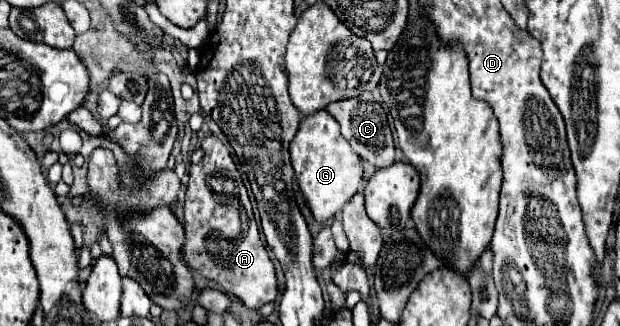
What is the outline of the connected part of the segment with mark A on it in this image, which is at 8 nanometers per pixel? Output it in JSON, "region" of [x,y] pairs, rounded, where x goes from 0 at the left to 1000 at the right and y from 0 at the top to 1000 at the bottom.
{"region":[[[339,414],[323,451],[329,457],[329,482],[303,525],[300,604],[294,623],[300,709],[294,794],[303,825],[348,862],[358,893],[387,911],[397,942],[419,948],[426,929],[445,917],[448,862],[432,770],[419,739],[403,604],[365,445]]]}

